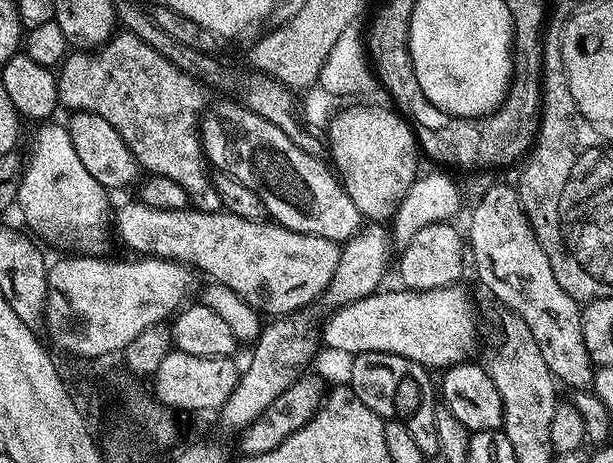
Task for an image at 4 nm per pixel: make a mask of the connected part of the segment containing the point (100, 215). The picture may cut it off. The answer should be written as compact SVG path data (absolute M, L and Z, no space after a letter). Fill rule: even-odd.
M48 122L36 136L36 150L27 161L24 176L20 179L20 189L16 195L16 204L24 215L27 231L35 234L41 241L53 244L56 248L65 248L68 254L100 254L108 244L110 232L110 212L108 216L109 189L101 186L82 166L78 154L74 154L74 142L63 123Z

